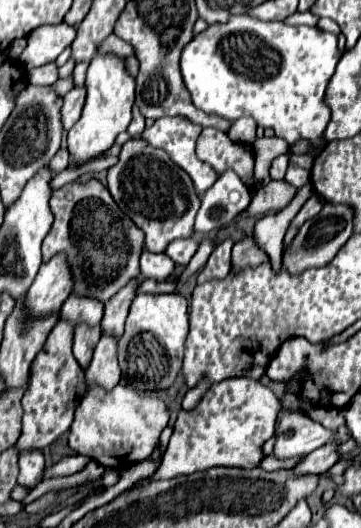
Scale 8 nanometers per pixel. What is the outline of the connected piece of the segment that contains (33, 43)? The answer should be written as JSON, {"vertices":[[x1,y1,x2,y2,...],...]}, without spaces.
{"vertices":[[60,23,60,25,44,25,40,29,34,29,28,35,28,45,22,51,20,65,24,69,34,69,46,63,56,61,56,57,74,41,76,31,74,27]]}

